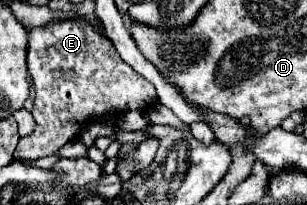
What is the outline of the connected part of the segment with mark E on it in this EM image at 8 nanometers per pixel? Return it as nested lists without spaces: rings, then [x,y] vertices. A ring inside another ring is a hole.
[[[71,18],[49,22],[29,32],[27,64],[35,84],[33,118],[37,128],[31,136],[19,140],[17,160],[51,156],[95,118],[107,112],[147,110],[157,100],[153,84],[125,64],[109,38],[97,34],[89,24],[87,18]]]

